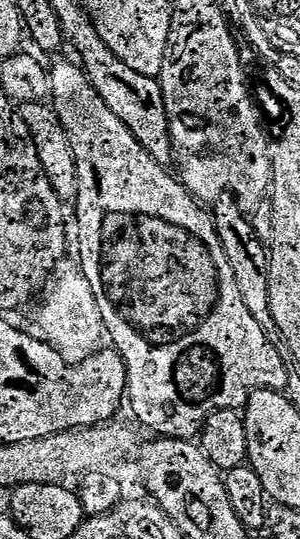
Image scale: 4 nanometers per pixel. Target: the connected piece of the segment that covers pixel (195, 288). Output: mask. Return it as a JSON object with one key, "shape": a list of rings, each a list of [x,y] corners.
{"shape":[[[107,212],[101,218],[100,250],[82,249],[82,268],[92,287],[99,288],[104,280],[130,280],[132,284],[141,284],[141,289],[146,290],[146,296],[151,296],[158,308],[164,308],[164,324],[168,328],[194,330],[213,315],[215,286],[221,271],[215,266],[214,260],[210,260],[210,250],[205,249],[204,244],[174,224],[150,215]]]}

